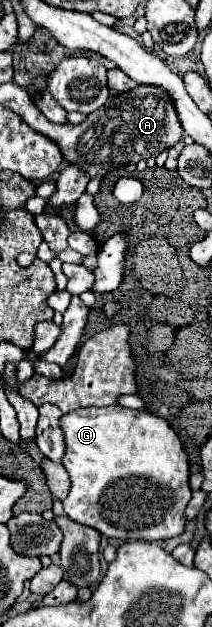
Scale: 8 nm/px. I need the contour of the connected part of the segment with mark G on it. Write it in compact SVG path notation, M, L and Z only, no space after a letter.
M120 405L110 407L84 407L60 417L64 431L66 451L62 465L70 473L70 493L64 499L64 511L76 523L94 527L104 537L112 539L138 539L160 541L176 537L184 531L184 509L192 497L188 487L188 459L174 429L148 411L124 409Z

